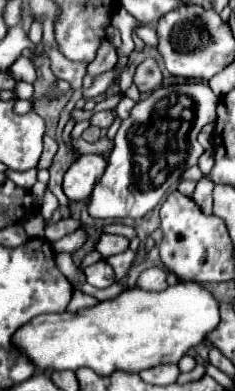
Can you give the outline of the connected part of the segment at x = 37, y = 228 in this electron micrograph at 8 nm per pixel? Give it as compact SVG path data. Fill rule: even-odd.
M41 213L37 215L31 215L25 223L23 223L23 229L27 231L29 237L43 237L43 229L45 229L45 221L41 217Z

